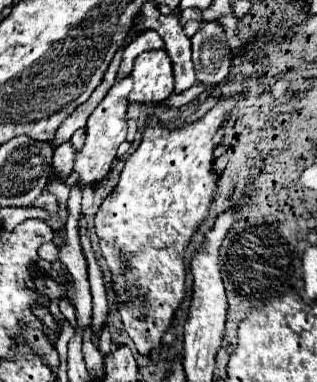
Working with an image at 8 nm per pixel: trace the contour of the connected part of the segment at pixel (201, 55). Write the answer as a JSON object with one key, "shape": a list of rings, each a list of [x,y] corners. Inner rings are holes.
{"shape":[[[204,22],[202,28],[190,38],[192,62],[198,82],[210,86],[226,80],[230,72],[230,46],[224,30],[216,22]]]}

